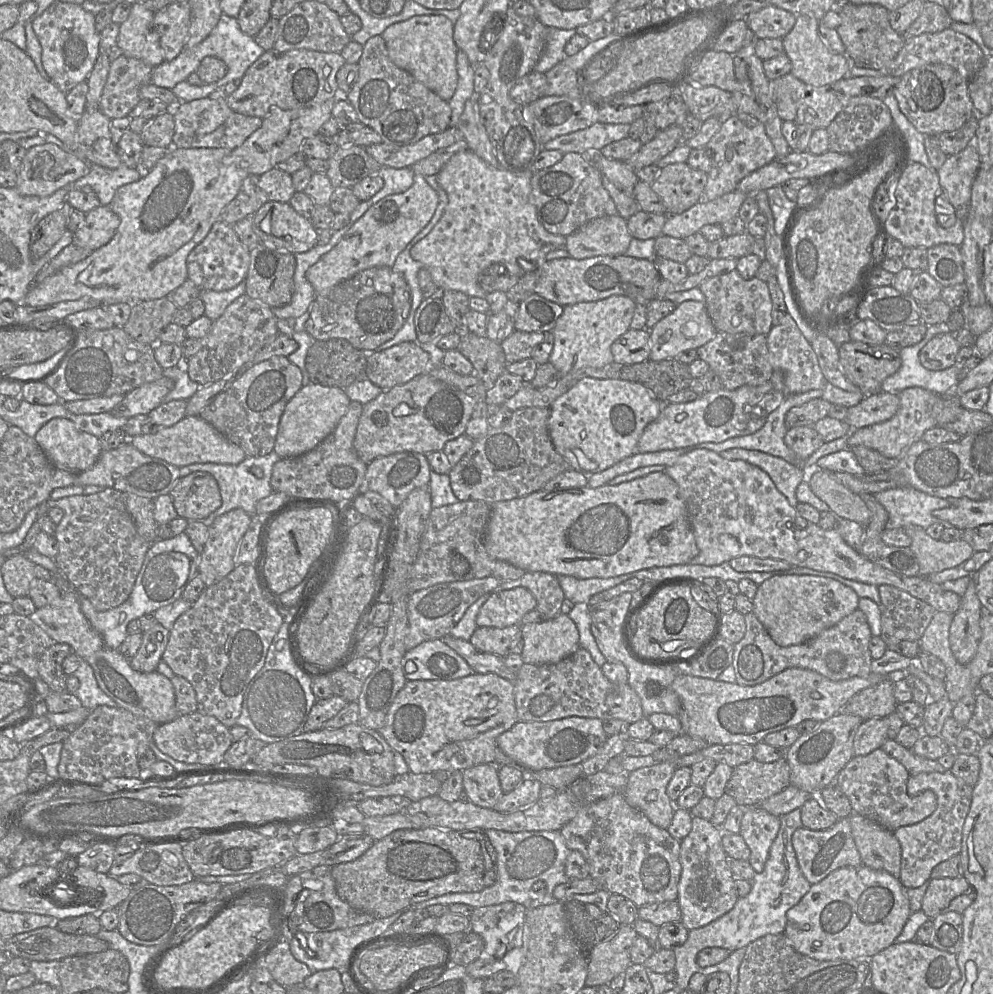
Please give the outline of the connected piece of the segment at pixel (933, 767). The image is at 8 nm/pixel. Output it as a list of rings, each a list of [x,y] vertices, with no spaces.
[[[887,739],[882,747],[887,754],[895,758],[900,762],[910,775],[916,775],[919,773],[943,773],[946,770],[937,760],[927,759],[921,756],[915,755],[911,749],[908,749],[899,744],[894,739]]]

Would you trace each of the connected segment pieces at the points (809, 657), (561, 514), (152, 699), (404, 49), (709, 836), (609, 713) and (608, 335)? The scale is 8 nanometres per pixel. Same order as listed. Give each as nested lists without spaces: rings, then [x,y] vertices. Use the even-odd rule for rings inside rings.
[[[856,609],[805,643],[787,647],[779,646],[772,640],[753,611],[744,617],[745,635],[734,645],[732,664],[736,683],[742,686],[760,684],[788,668],[813,670],[833,681],[866,677],[871,673],[872,657],[869,651],[869,642],[872,634],[867,618],[860,609]]]
[[[665,471],[652,472],[617,485],[539,490],[490,505],[490,518],[484,534],[488,555],[525,572],[548,572],[579,579],[611,578],[652,567],[691,563],[698,555],[686,503],[679,486]]]
[[[55,578],[55,584],[60,589],[62,604],[37,608],[30,619],[42,628],[54,642],[68,644],[73,652],[88,662],[99,687],[120,707],[137,716],[143,716],[157,724],[170,722],[179,716],[175,705],[175,693],[171,680],[165,675],[154,672],[138,672],[130,666],[119,650],[106,646],[102,636],[90,625],[83,614],[79,593],[69,581]]]
[[[442,15],[414,16],[390,25],[381,36],[390,60],[397,67],[410,73],[444,101],[450,101],[458,82],[458,48],[453,40],[453,23],[448,18]]]
[[[693,816],[690,833],[680,841],[680,863],[677,901],[682,913],[681,922],[689,931],[706,926],[735,906],[740,897],[729,867],[729,857],[723,848],[721,827]]]
[[[584,648],[557,663],[524,663],[515,681],[515,703],[519,721],[545,722],[578,716],[602,721],[620,719],[631,724],[644,717],[636,691],[629,683],[610,681]]]
[[[613,295],[599,301],[563,306],[563,312],[553,328],[554,346],[549,361],[561,376],[579,368],[602,368],[612,363],[611,345],[630,329],[636,305],[626,296]]]

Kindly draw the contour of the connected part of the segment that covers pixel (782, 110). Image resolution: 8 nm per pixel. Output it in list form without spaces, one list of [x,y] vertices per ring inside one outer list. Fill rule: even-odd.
[[[789,73],[770,81],[770,89],[779,117],[795,121],[798,106],[808,94],[806,84]]]

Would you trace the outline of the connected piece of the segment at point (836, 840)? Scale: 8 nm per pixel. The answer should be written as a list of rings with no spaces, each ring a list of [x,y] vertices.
[[[841,818],[832,827],[825,830],[810,830],[802,826],[793,833],[792,844],[800,869],[812,885],[837,869],[862,865],[861,855],[852,835],[850,818]]]

